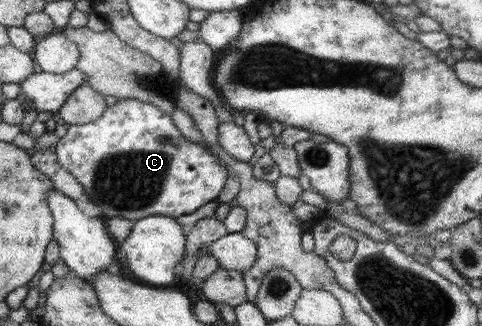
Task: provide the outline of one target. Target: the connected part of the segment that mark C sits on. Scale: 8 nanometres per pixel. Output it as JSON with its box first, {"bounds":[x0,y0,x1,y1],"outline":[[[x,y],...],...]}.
{"bounds":[54,99,227,220],"outline":[[[120,99],[113,105],[105,106],[102,114],[97,117],[97,119],[91,120],[91,123],[68,124],[67,131],[64,131],[64,134],[58,137],[54,148],[57,163],[77,180],[77,183],[83,188],[83,192],[87,196],[88,201],[99,208],[101,212],[100,218],[103,219],[119,217],[128,220],[131,219],[131,217],[127,217],[127,213],[133,213],[133,211],[139,211],[139,219],[143,219],[149,215],[161,215],[176,219],[181,215],[191,214],[202,205],[216,200],[225,185],[225,179],[227,179],[225,167],[219,164],[219,160],[213,153],[209,153],[207,149],[196,143],[187,141],[178,132],[170,116],[158,107],[136,99]]]}

